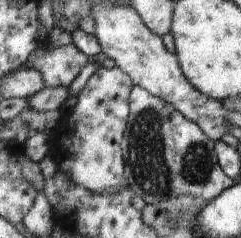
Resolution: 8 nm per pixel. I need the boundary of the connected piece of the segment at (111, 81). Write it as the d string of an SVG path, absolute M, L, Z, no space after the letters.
M101 66L91 74L65 124L69 152L65 152L67 158L59 164L59 174L69 176L83 188L100 193L127 187L121 144L130 115L130 96L134 86L128 73L117 66L111 69Z

